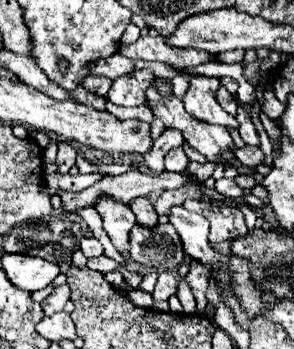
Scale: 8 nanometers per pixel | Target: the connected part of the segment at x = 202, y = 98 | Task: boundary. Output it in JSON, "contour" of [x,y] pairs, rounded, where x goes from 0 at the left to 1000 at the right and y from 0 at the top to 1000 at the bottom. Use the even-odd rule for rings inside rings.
{"contour":[[[650,218],[643,223],[650,246],[636,269],[622,275],[629,315],[656,327],[663,338],[711,350],[711,355],[745,355],[765,367],[813,367],[813,350],[772,327],[731,287],[724,264],[745,246],[738,223],[704,223],[704,218]]]}

